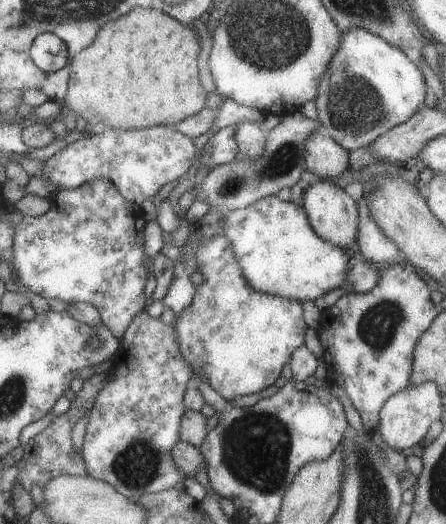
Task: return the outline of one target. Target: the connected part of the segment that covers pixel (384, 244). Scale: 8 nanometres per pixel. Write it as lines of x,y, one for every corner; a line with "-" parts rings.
365,194
357,199
356,208
358,211
357,249
359,249
364,261
370,264
376,264
380,261
407,264
407,262
400,260
397,246
384,236
375,223
370,214

